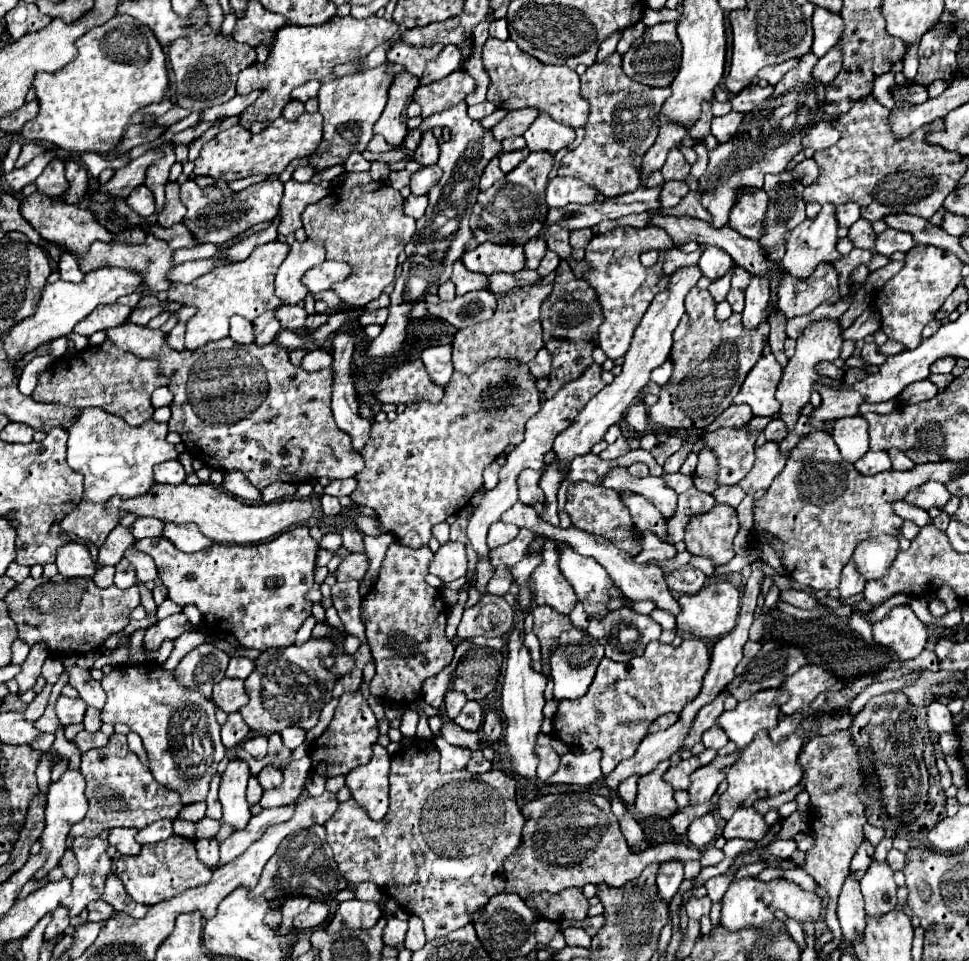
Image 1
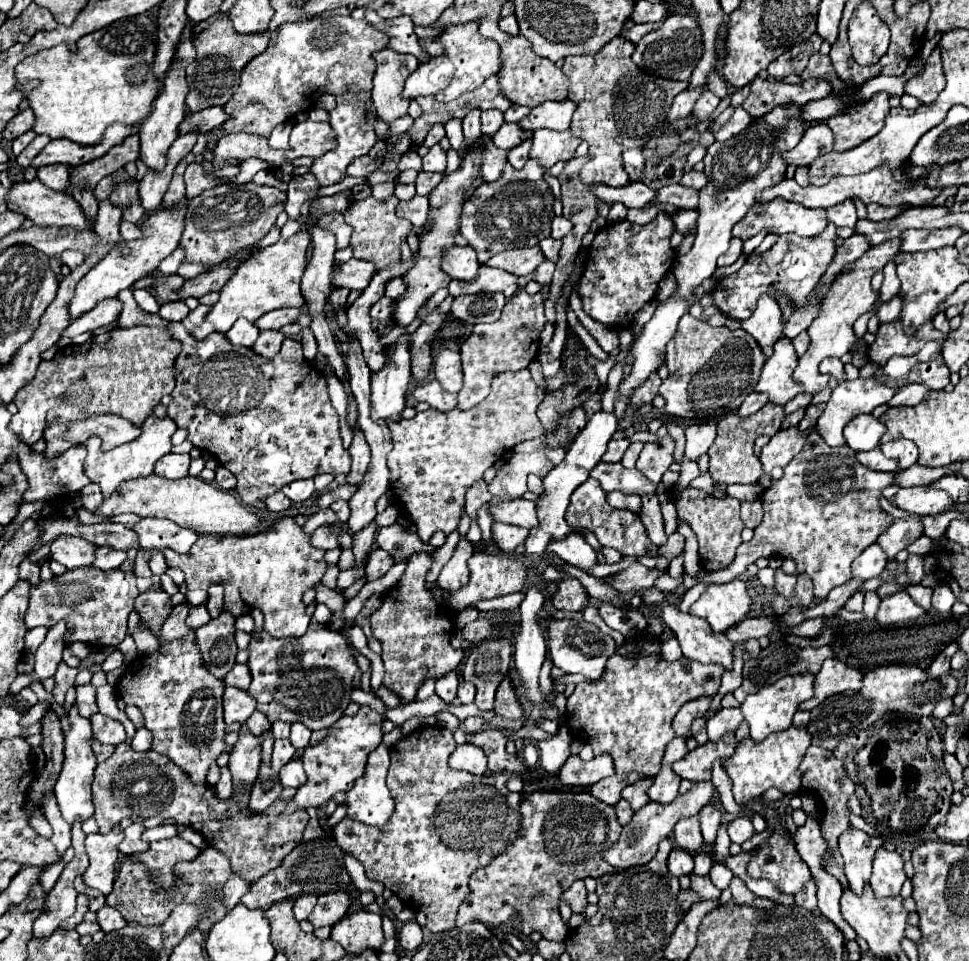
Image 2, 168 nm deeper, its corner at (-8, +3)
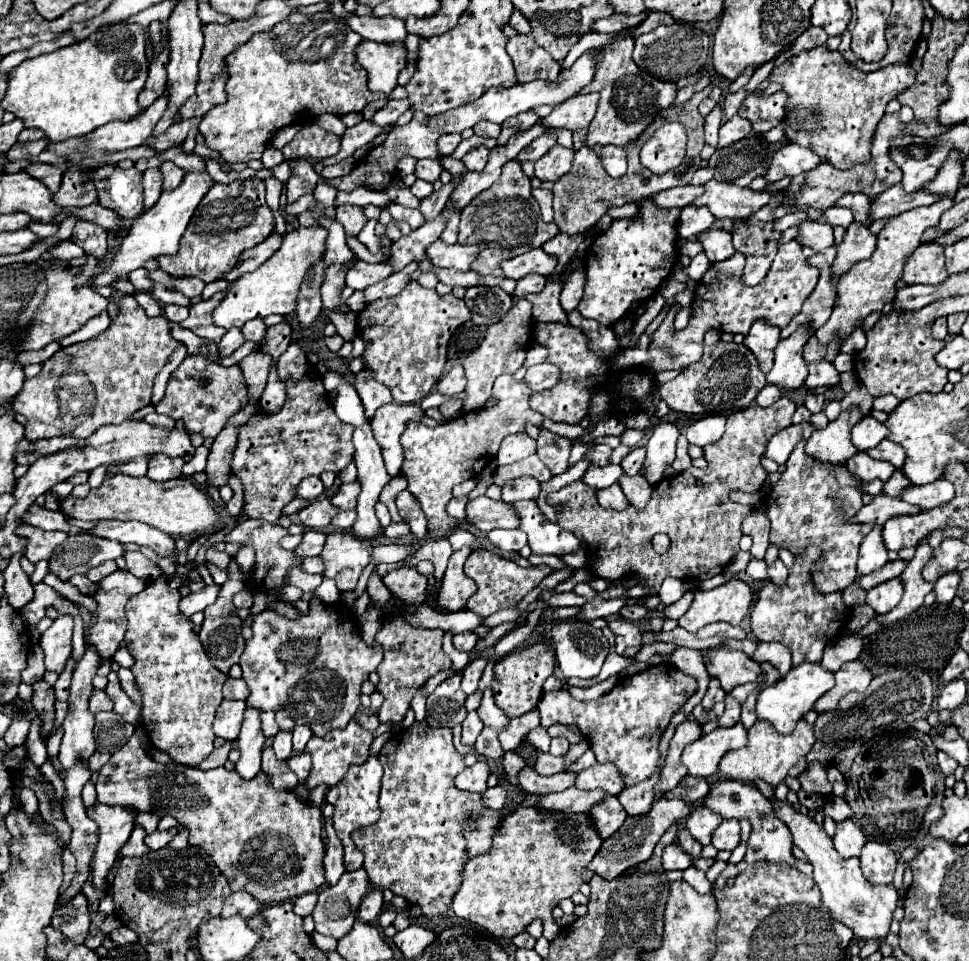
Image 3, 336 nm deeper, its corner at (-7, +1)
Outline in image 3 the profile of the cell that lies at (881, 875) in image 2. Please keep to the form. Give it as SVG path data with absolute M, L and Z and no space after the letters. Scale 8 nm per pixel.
M869 841L863 847L863 855L859 859L861 859L863 875L869 883L873 883L873 885L893 883L897 857L887 845L881 845L877 841Z

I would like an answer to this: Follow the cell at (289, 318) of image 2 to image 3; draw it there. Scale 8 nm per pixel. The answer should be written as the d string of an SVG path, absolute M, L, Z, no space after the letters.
M253 319L251 323L245 323L241 327L241 331L247 341L261 341L263 335L267 333L267 325L263 323L263 319Z

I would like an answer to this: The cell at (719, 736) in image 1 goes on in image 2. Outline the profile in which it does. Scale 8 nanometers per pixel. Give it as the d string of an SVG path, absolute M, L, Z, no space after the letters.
M740 707L736 709L720 709L710 721L708 721L708 737L710 741L718 741L724 733L736 731L738 725L742 723L742 711Z

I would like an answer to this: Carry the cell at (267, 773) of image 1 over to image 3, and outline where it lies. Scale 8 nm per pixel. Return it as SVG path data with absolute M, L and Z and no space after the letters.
M279 731L273 739L273 751L277 755L279 761L287 761L293 753L293 747L291 747L291 731Z

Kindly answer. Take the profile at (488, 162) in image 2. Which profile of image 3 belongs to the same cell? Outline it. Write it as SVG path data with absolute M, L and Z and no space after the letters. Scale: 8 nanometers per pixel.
M479 145L475 149L471 149L465 157L463 157L463 163L469 171L483 171L483 167L487 165L487 159L489 159L489 149Z

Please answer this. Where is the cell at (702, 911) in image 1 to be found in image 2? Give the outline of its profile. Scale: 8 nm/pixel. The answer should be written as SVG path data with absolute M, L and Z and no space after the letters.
M690 875L690 887L704 899L718 899L720 897L720 889L710 881L710 875L698 877L698 875Z

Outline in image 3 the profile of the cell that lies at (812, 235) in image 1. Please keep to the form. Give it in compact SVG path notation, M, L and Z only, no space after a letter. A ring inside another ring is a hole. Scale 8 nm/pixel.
M789 241L789 243L779 245L777 257L771 263L769 273L755 287L747 287L743 283L745 264L746 257L742 253L736 252L731 259L725 259L723 263L713 263L709 267L709 271L703 275L703 279L697 285L691 321L683 331L673 329L673 317L675 317L679 305L669 309L661 327L653 333L653 341L649 345L651 359L647 363L643 363L643 367L647 371L659 373L659 371L683 369L689 363L695 363L695 359L699 359L699 355L703 355L703 335L707 329L747 335L751 321L755 321L759 317L767 319L767 323L783 329L793 319L793 315L797 315L801 311L803 301L815 289L819 273L821 273L817 267L807 263L807 257L803 255L803 247L797 241ZM667 351L673 351L673 355L669 355Z

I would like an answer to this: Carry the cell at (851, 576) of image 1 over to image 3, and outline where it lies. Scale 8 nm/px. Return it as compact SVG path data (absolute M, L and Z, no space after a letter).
M875 525L873 531L861 543L857 573L859 575L867 575L867 573L871 573L875 569L881 569L885 563L887 563L887 549L883 545L881 527Z

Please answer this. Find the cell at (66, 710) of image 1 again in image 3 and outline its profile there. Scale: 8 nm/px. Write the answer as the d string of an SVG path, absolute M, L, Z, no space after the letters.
M93 691L93 695L91 695L91 699L89 699L89 711L91 713L99 713L99 711L111 711L111 707L113 707L113 703L109 701L109 697L107 697L107 693L105 691Z

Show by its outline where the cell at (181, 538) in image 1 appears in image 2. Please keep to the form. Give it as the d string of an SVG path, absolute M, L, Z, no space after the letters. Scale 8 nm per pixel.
M140 519L132 531L138 535L138 543L142 549L172 549L176 553L188 553L196 543L198 533L192 529L184 529L168 519Z

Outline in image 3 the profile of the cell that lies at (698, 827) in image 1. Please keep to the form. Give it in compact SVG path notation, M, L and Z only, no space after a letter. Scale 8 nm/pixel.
M699 805L693 809L693 815L687 817L685 827L691 831L691 835L701 843L701 845L709 845L711 843L711 833L719 827L721 823L721 815L711 811L705 805Z

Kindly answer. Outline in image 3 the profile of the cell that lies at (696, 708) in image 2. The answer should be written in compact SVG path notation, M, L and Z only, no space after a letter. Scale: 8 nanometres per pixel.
M711 679L711 687L707 689L707 693L705 693L705 697L703 697L701 705L709 711L717 701L723 701L723 699L725 699L725 695L727 695L727 693L721 689L719 681L717 681L717 679Z

